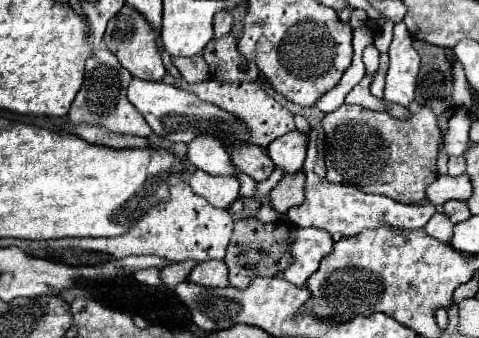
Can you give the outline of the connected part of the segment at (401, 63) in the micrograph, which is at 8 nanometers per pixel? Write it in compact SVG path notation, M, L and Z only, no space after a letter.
M403 22L395 24L389 58L391 62L385 80L385 100L409 106L415 100L415 84L421 58L413 48L413 38Z

